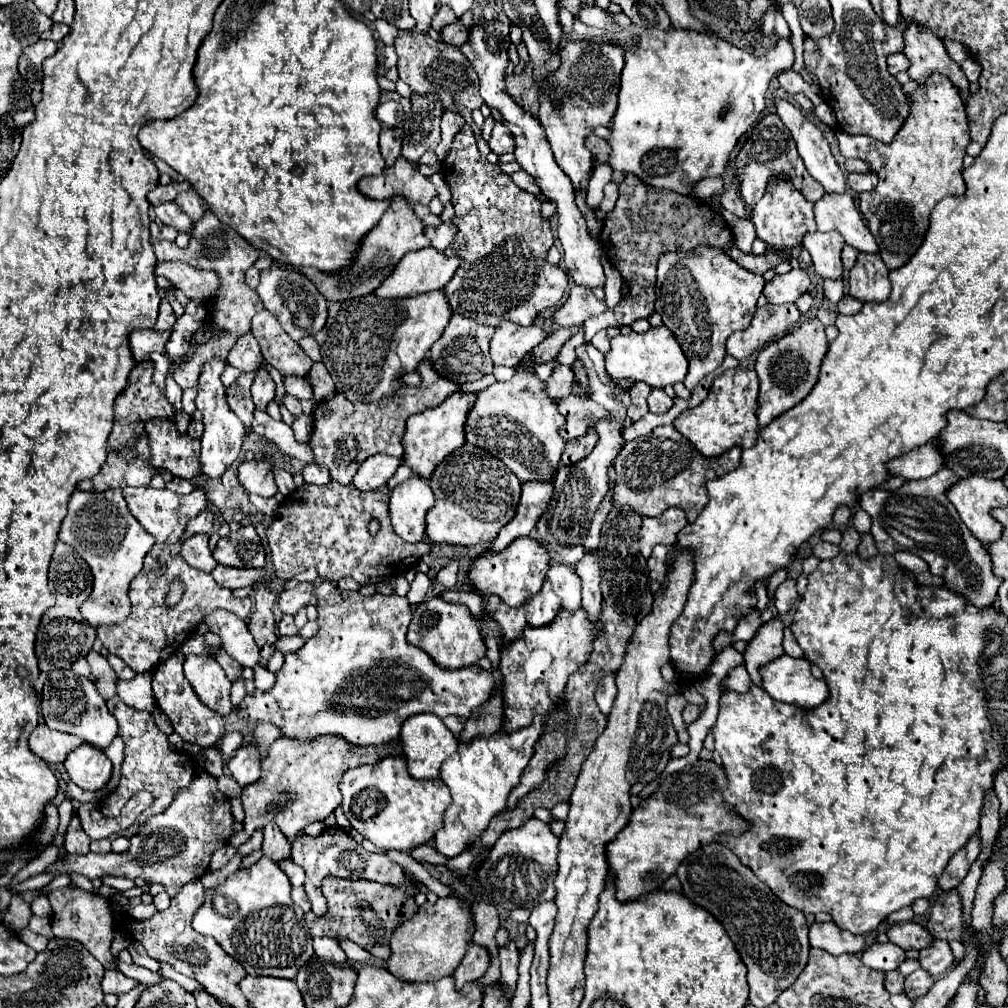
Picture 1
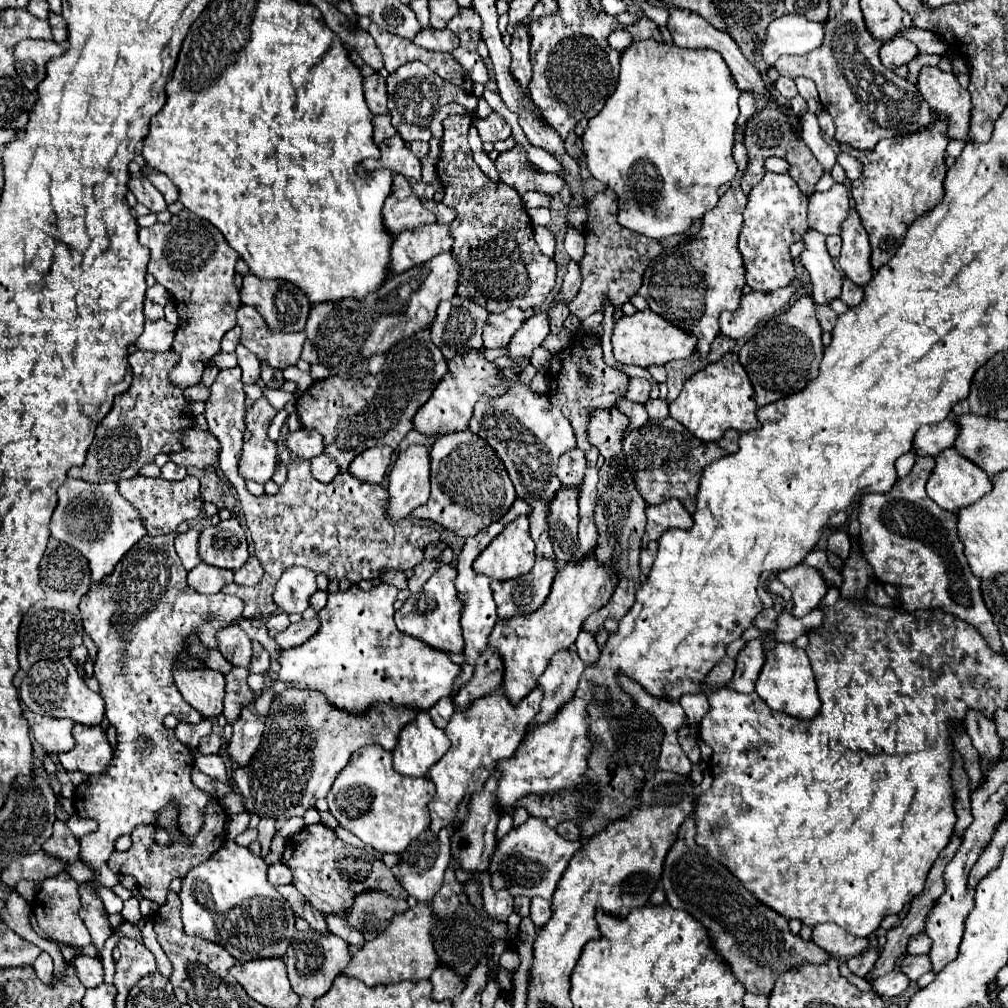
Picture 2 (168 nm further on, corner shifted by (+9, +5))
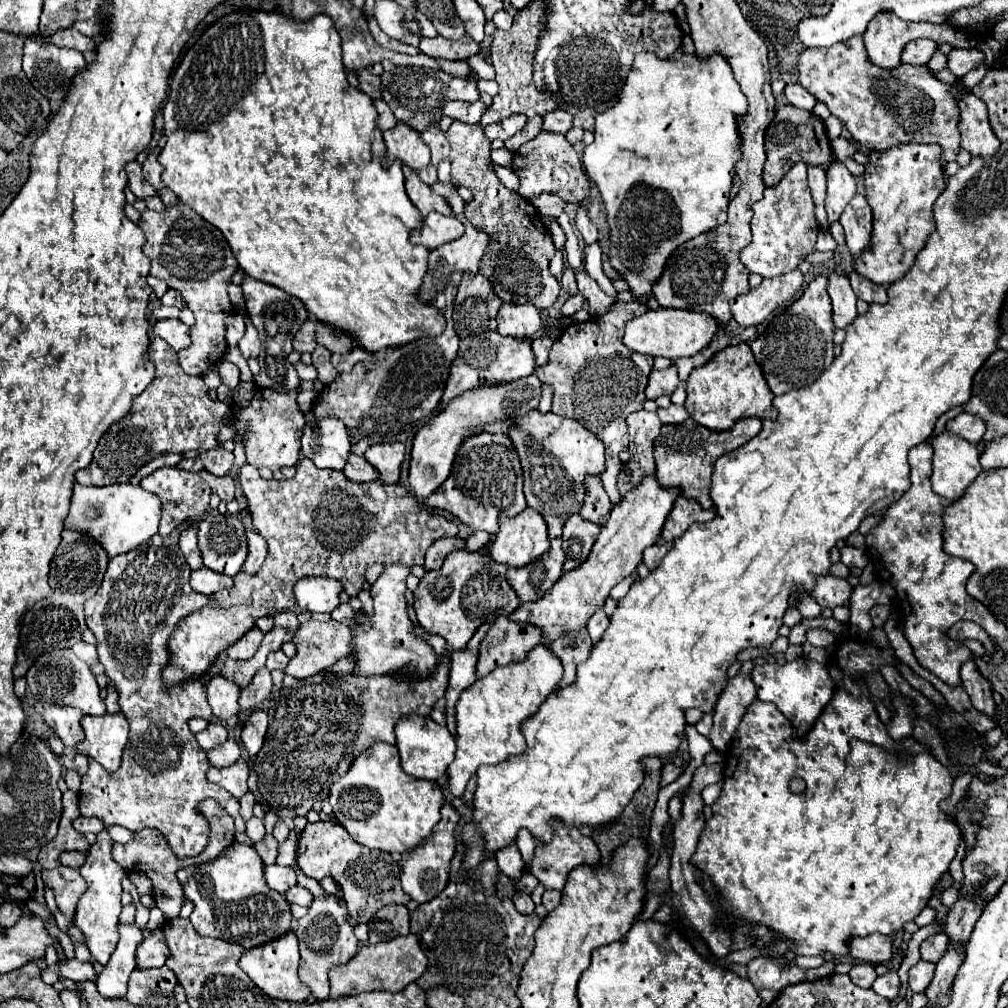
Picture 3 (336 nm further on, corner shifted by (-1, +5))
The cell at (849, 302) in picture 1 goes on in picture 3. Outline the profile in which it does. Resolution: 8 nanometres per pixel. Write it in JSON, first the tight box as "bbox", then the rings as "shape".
{"bbox":[849,273,887,303],"shape":[[[849,273],[849,281],[851,281],[851,289],[855,291],[855,295],[867,303],[887,303],[887,287],[885,285],[877,285],[865,277],[861,277],[859,273]]]}

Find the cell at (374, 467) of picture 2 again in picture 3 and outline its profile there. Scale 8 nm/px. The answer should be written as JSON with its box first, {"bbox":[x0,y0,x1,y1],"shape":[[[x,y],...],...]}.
{"bbox":[365,443,405,483],"shape":[[[403,443],[373,445],[365,451],[365,459],[373,467],[377,467],[383,483],[397,483],[401,473],[401,463],[405,459],[405,445]]]}

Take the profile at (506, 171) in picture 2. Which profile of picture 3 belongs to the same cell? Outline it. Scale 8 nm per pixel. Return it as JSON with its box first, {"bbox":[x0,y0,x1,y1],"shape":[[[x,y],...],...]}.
{"bbox":[513,131,589,203],"shape":[[[541,131],[535,139],[523,143],[515,153],[513,171],[521,181],[517,193],[527,201],[533,201],[541,193],[555,193],[567,203],[583,203],[589,197],[589,179],[581,169],[581,159],[561,133]]]}

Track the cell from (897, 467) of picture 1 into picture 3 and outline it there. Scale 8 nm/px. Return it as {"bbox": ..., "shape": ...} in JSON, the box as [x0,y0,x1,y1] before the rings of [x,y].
{"bbox":[947,413,985,443],"shape":[[[961,413],[955,419],[951,419],[947,423],[947,429],[961,435],[963,439],[967,439],[969,443],[977,443],[981,441],[983,433],[985,433],[985,421],[979,419],[977,415],[969,415],[969,413]]]}

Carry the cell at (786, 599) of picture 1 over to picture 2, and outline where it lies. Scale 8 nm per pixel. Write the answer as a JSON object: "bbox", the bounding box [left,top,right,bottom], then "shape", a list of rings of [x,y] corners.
{"bbox":[777,563,827,617],"shape":[[[801,563],[777,573],[777,579],[793,593],[793,615],[805,617],[827,593],[827,585],[817,569]]]}

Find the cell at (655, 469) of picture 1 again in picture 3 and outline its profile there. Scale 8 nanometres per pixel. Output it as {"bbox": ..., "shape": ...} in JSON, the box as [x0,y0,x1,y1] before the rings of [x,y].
{"bbox":[655,417,761,509],"shape":[[[743,417],[727,431],[711,431],[711,429],[695,423],[693,419],[687,419],[681,425],[663,425],[661,439],[657,439],[657,443],[655,443],[657,479],[665,487],[683,489],[681,491],[683,497],[695,499],[701,507],[709,509],[709,507],[713,507],[709,491],[711,491],[711,473],[713,473],[715,461],[721,455],[751,441],[759,431],[761,431],[759,417]]]}

